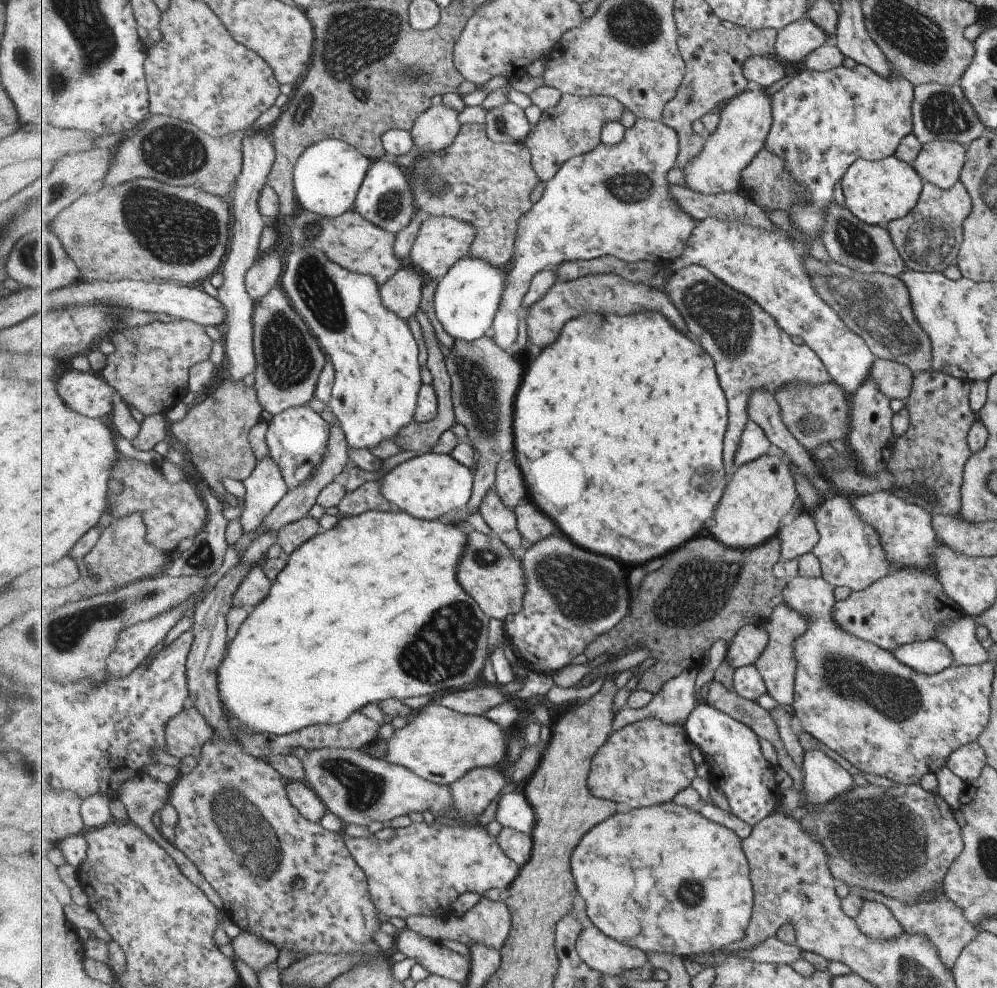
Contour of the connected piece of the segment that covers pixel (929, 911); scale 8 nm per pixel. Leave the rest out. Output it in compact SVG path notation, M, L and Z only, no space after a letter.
M944 894L937 899L931 899L915 905L904 905L887 897L883 897L882 903L887 906L889 912L897 919L903 931L925 935L935 945L942 963L950 969L961 949L966 944L969 944L978 933L972 927L972 924L966 921L962 910L956 907Z

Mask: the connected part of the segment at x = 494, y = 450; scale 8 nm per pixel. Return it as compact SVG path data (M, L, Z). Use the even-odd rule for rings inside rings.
M491 333L469 342L457 339L445 357L452 378L452 395L455 409L455 422L467 430L466 439L479 453L478 467L474 475L474 494L466 506L466 513L453 522L466 521L472 512L479 512L482 500L490 488L495 486L499 463L515 446L514 414L523 378L521 362L495 340Z

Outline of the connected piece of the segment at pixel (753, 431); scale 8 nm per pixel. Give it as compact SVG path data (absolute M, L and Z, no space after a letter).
M750 421L743 433L735 464L739 468L742 464L757 460L760 456L765 456L774 450L774 446L763 428L755 421Z

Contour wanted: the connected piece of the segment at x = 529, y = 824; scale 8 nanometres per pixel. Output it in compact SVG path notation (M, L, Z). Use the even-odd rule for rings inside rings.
M521 788L504 794L497 804L498 809L494 820L501 823L504 828L517 829L528 835L532 834L538 816Z

